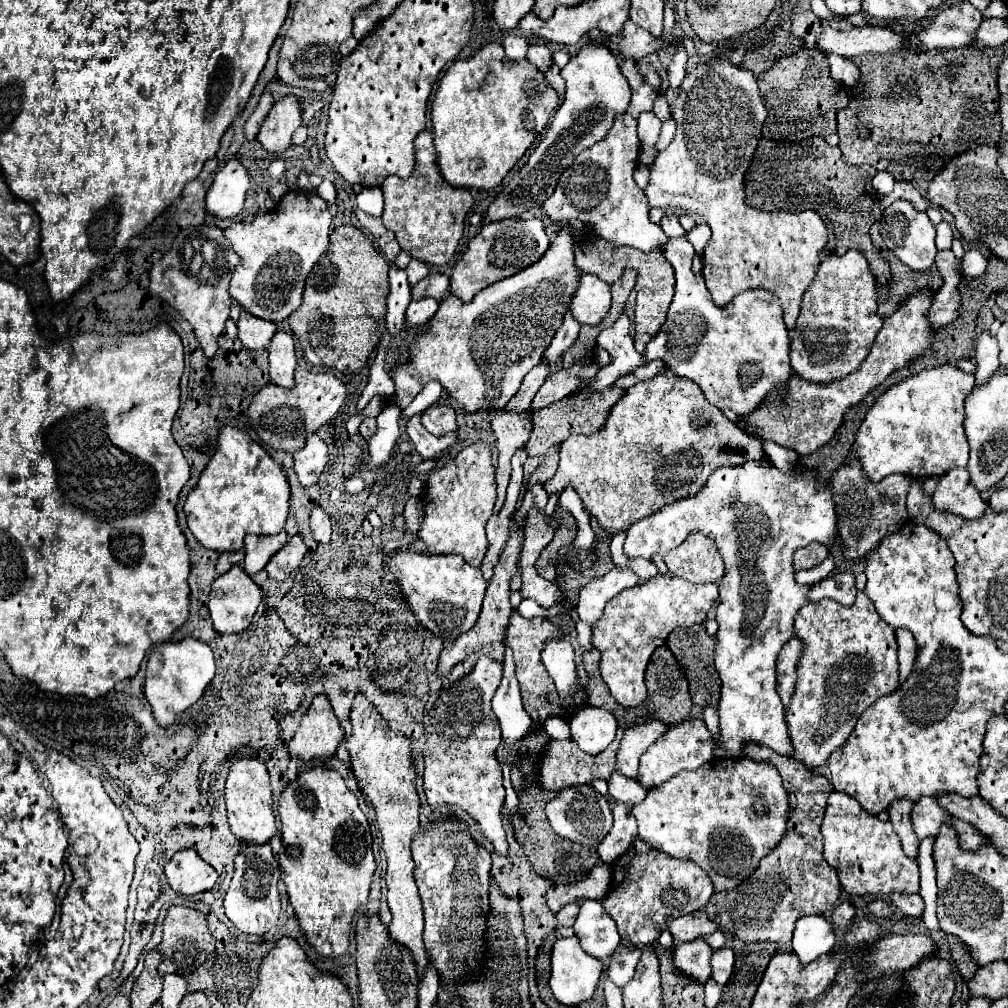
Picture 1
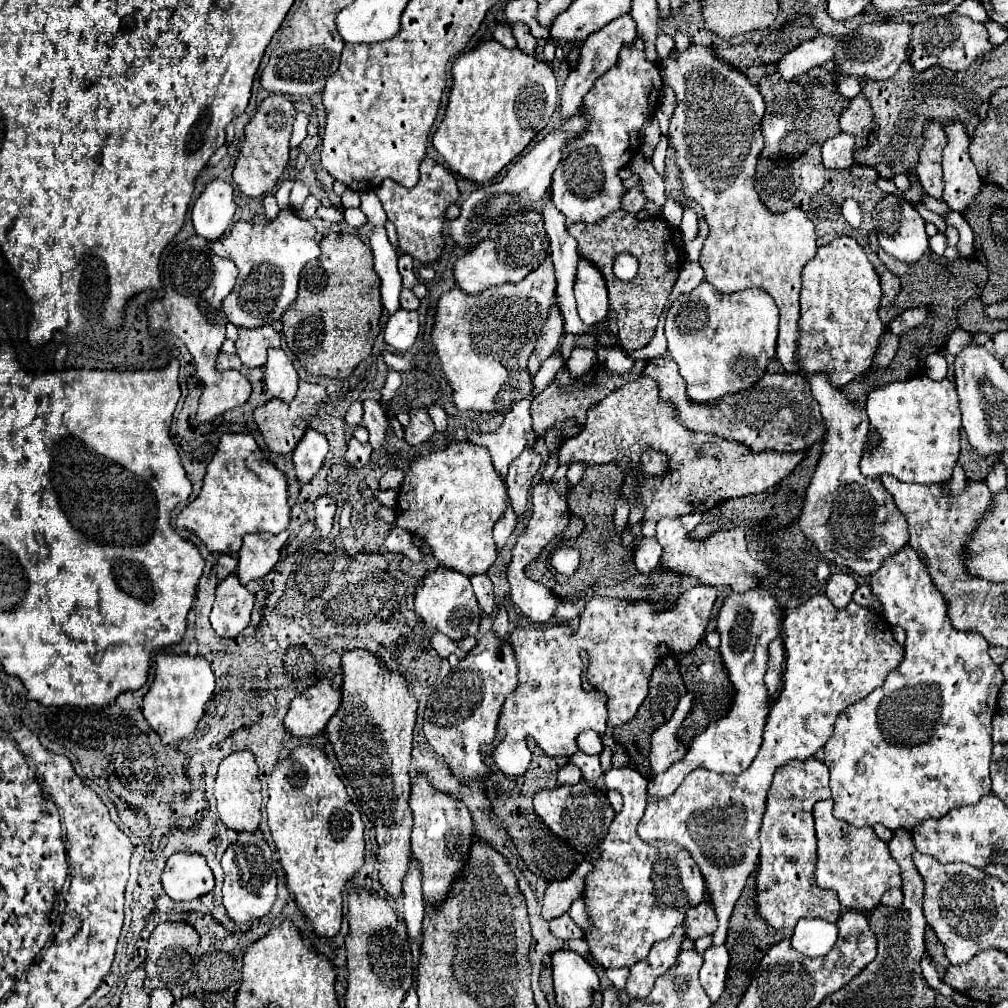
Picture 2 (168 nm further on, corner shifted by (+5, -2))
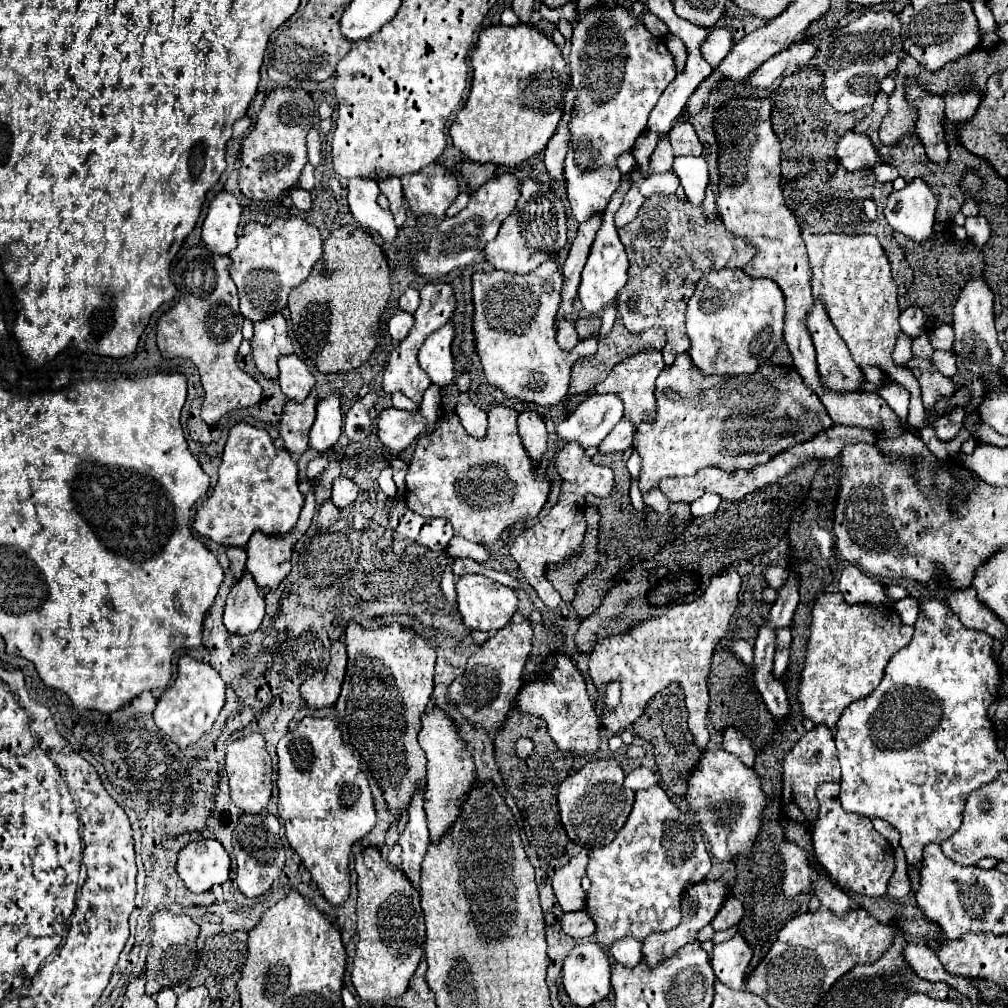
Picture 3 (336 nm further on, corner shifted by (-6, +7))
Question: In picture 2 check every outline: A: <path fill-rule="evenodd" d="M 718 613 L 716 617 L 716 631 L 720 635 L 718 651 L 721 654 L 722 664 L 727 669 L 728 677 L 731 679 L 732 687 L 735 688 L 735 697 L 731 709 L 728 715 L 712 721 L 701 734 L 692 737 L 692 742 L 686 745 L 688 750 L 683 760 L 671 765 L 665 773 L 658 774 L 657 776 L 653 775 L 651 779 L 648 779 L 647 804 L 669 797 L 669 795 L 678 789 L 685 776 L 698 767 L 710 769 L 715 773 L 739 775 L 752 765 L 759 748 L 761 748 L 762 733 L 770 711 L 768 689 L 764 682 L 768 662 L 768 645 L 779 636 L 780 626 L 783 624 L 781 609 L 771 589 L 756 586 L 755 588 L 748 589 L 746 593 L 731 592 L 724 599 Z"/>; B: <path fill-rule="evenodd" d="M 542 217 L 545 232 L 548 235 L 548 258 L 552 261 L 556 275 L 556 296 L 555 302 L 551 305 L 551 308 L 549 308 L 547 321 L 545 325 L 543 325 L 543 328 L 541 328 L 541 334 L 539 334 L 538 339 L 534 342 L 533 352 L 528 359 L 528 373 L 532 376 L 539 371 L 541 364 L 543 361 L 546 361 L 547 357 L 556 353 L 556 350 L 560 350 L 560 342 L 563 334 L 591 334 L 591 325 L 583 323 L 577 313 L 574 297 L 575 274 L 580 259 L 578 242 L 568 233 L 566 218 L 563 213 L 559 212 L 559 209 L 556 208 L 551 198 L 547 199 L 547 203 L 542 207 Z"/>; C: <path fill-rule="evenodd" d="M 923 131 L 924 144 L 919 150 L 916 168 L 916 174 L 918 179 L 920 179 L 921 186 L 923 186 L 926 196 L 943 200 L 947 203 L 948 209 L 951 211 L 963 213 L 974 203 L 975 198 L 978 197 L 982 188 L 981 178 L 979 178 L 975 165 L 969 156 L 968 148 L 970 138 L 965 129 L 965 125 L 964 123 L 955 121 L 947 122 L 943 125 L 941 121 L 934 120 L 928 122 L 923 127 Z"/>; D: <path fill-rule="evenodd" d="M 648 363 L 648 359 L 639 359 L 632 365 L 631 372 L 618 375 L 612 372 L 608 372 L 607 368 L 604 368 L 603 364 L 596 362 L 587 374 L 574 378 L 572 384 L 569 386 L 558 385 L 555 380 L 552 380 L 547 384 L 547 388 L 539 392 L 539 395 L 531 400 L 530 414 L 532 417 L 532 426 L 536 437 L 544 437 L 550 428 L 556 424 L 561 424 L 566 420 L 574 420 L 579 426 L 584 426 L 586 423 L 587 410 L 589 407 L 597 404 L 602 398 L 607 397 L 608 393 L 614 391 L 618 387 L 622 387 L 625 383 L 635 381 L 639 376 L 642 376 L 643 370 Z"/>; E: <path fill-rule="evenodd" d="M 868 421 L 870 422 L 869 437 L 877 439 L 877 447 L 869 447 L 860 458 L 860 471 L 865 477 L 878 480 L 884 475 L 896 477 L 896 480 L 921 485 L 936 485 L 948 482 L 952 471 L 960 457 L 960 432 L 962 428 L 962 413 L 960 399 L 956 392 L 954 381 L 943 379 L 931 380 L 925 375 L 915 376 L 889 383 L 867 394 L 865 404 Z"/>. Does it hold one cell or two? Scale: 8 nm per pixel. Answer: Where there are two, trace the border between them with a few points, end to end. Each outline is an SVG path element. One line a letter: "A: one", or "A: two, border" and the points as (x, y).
A: one
B: two, border (555, 300), (563, 319), (564, 333)
C: two, border (943, 125), (942, 130), (946, 136), (946, 143), (941, 152), (942, 199)
D: one
E: one

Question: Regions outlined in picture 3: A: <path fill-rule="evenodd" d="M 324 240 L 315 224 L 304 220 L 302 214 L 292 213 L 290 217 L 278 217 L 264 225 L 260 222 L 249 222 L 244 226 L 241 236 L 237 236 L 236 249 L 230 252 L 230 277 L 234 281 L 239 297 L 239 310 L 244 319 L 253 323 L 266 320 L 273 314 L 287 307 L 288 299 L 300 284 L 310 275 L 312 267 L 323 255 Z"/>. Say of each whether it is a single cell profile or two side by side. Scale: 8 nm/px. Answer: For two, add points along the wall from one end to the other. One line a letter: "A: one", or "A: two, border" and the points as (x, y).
A: one

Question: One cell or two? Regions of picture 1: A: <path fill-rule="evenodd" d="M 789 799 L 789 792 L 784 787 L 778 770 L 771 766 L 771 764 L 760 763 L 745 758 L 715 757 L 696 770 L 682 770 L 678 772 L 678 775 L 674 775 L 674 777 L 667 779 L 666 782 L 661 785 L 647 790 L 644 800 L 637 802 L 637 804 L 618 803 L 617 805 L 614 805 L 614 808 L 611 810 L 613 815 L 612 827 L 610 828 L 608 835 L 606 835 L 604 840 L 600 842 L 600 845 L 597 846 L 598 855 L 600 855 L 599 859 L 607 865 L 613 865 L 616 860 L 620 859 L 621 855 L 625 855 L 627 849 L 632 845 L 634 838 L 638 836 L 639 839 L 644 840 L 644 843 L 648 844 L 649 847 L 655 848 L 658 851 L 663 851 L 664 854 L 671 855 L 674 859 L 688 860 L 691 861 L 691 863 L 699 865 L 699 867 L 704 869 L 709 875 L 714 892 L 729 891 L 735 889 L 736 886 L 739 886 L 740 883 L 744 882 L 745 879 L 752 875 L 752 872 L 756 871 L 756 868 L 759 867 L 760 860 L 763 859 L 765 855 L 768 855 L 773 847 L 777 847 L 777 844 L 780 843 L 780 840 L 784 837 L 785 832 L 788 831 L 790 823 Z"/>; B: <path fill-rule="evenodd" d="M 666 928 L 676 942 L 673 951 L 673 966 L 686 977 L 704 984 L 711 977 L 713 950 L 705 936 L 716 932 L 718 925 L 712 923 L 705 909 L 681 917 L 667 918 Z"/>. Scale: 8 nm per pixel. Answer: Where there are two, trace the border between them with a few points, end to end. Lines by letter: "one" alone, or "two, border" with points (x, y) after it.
A: two, border (635, 804), (630, 811), (635, 818), (637, 835)
B: two, border (704, 938), (696, 937), (690, 941), (678, 941), (676, 943)

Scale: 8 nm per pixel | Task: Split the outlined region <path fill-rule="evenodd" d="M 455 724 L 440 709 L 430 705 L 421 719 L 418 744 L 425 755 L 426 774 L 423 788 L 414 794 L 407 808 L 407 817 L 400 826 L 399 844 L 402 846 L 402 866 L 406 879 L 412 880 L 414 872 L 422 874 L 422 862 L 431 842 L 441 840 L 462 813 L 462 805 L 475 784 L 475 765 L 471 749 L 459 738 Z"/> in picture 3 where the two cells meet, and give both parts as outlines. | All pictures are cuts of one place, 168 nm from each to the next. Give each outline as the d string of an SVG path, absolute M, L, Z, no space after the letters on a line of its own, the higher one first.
M430 705L422 716L421 730L417 739L427 760L427 772L423 786L423 808L427 817L431 842L441 840L445 834L450 832L450 827L462 813L462 805L470 795L472 785L476 782L471 749L459 738L457 730L457 724L433 705Z
M420 787L408 805L407 817L400 826L399 844L402 846L403 874L409 881L412 880L414 872L422 874L422 862L431 844L423 805L423 788Z

